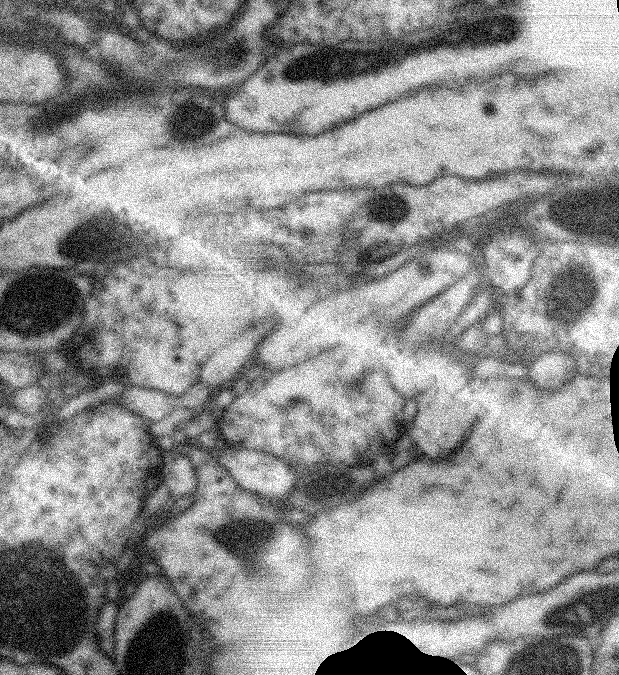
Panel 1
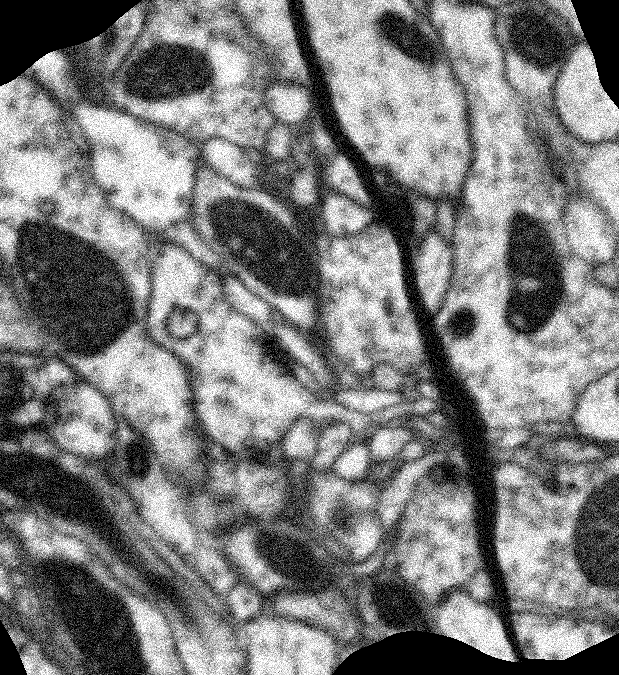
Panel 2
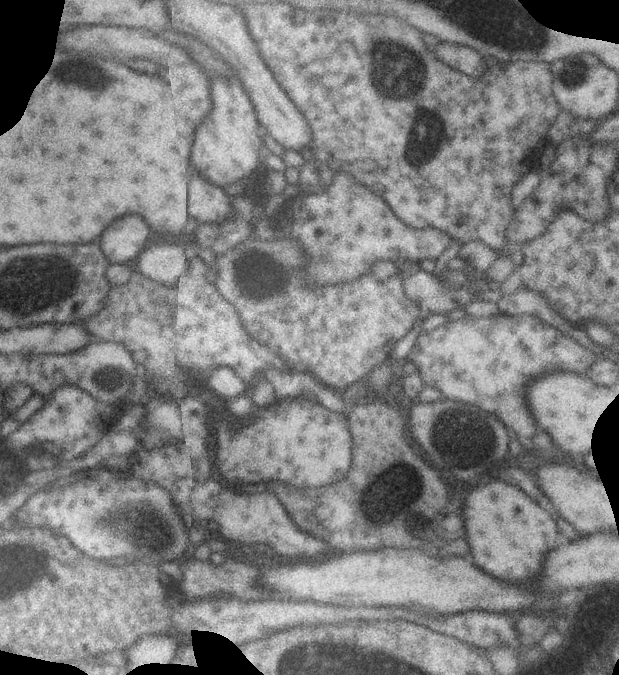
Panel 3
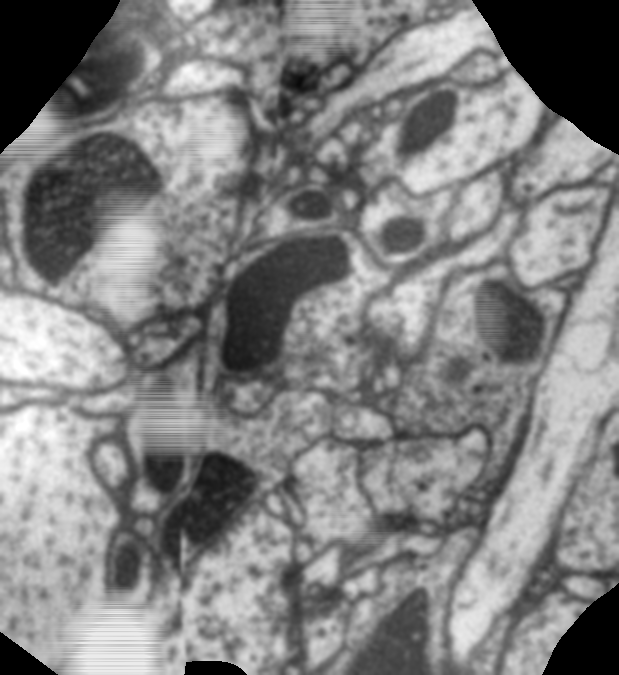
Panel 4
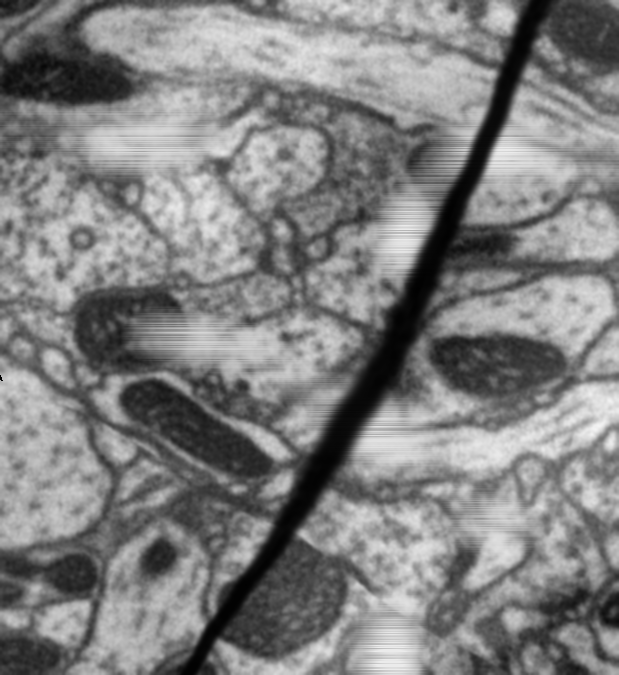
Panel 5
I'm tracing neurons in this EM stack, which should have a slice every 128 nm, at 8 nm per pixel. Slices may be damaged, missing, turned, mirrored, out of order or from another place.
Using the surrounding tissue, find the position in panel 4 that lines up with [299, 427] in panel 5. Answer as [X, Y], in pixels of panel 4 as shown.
[228, 325]

